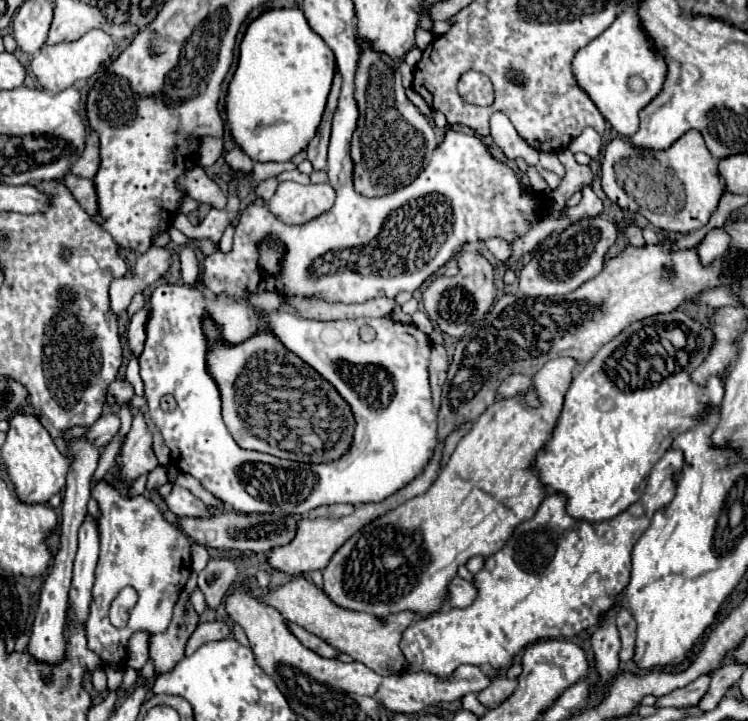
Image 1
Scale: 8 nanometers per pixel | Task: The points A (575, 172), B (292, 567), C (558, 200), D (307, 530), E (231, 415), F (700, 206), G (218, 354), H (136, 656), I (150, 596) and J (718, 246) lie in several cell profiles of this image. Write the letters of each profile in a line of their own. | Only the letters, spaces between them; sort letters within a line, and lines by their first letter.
A C
B D
E G
F
H
I
J

